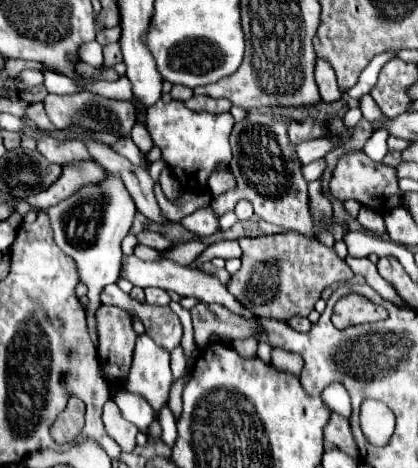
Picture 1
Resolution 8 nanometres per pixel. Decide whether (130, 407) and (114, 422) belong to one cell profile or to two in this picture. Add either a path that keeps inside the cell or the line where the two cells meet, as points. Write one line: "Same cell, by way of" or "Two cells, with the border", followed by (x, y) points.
Two cells, with the border (110, 399), (113, 402), (115, 402), (115, 404), (117, 404), (119, 410), (121, 411), (121, 414), (129, 422), (135, 424), (135, 426), (140, 431)

